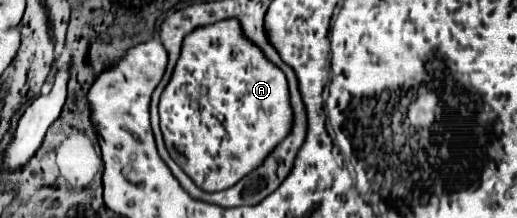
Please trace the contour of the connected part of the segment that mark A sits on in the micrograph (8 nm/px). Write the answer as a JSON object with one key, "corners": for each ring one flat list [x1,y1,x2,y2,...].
{"corners":[[238,18,198,26,184,38,172,78,160,96,160,128,166,146,174,148,170,154,178,158,176,152,180,152,186,158,184,172,198,188,204,192,232,188,236,180,242,180,252,170,256,170,266,160,266,156,270,156,270,152,288,136,288,130,294,124,292,118,294,114,284,72,272,64,264,52,244,34]]}

